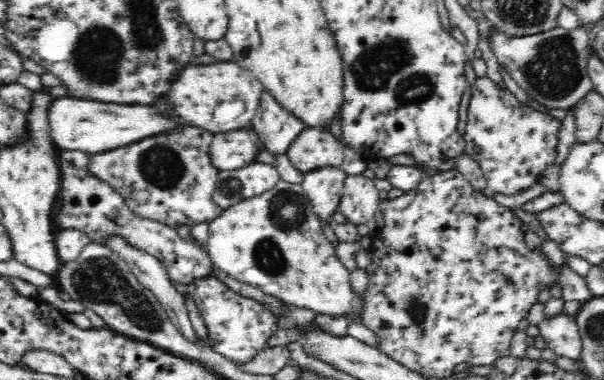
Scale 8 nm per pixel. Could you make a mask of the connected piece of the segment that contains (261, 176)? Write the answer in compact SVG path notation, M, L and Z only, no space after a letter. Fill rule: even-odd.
M255 161L237 170L220 171L212 199L217 206L226 209L273 189L279 181L276 164Z

